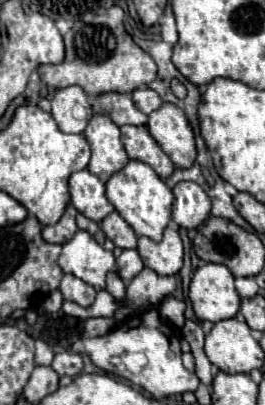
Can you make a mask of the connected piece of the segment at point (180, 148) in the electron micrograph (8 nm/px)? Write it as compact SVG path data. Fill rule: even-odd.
M163 103L149 115L147 127L153 139L157 139L157 145L175 163L175 167L191 167L195 163L195 137L187 117L179 107Z

